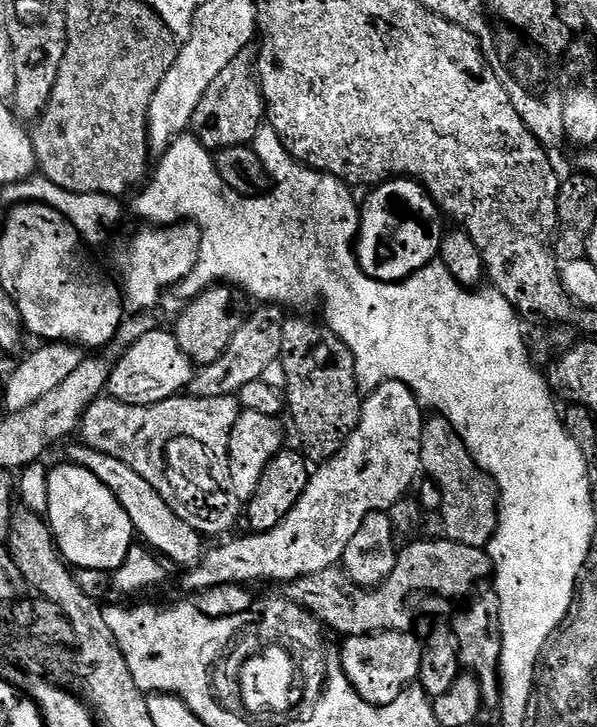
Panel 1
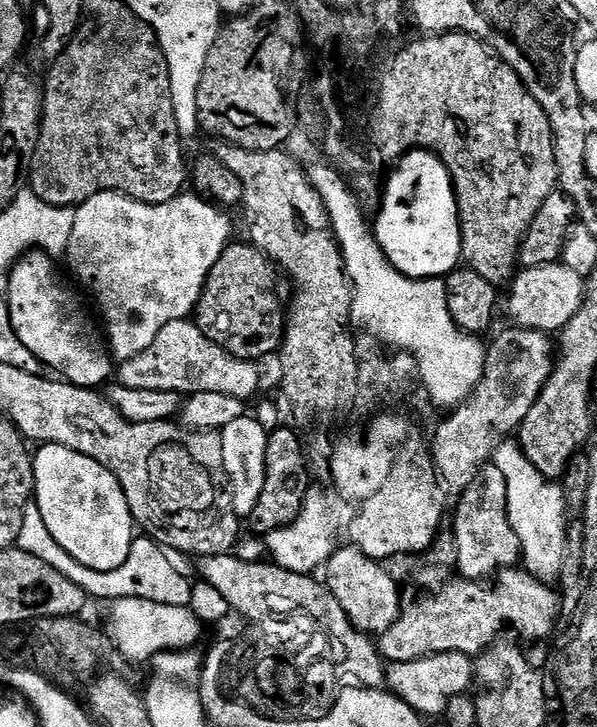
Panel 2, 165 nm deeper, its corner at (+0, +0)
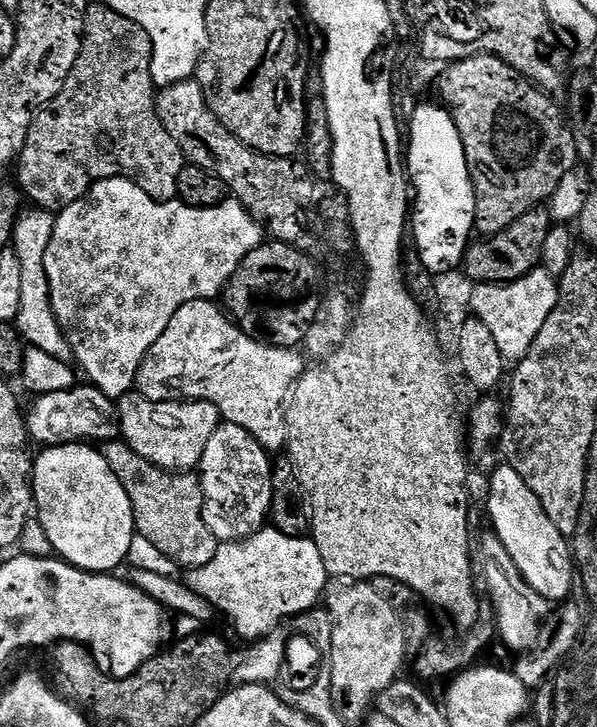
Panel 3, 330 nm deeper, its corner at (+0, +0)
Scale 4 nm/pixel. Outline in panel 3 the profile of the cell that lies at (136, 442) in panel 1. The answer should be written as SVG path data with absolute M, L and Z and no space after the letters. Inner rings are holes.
M108 442L103 445L102 451L110 470L114 470L114 478L122 482L126 494L130 498L130 506L134 510L136 531L145 536L162 555L176 564L181 564L181 569L187 570L194 567L205 566L216 552L218 541L215 534L206 526L204 521L204 495L200 489L200 481L195 475L182 472L168 472L164 468L146 462L130 446L123 442Z

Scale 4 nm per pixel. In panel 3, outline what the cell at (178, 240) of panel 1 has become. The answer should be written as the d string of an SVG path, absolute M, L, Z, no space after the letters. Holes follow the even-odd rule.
M115 176L109 180L97 180L80 200L76 200L70 206L59 209L53 226L53 237L45 252L45 274L49 282L49 298L52 303L53 314L60 324L60 330L64 333L72 348L75 363L80 363L82 371L88 375L87 383L96 387L102 394L113 401L119 401L121 396L129 395L136 387L136 372L140 364L146 358L150 346L162 338L162 330L170 326L170 318L178 314L186 302L195 300L216 300L227 288L236 269L240 267L242 258L250 254L265 239L266 232L247 210L240 205L235 198L225 198L221 204L212 208L192 208L188 204L180 203L179 199L159 201L151 200L133 180L124 180L121 176Z

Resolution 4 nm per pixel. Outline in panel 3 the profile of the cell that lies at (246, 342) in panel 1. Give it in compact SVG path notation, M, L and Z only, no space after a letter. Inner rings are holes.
M76 384L73 388L62 391L41 393L41 396L25 415L25 431L40 446L52 447L58 444L95 442L102 444L115 439L114 419L118 410L115 401L102 394L89 384Z

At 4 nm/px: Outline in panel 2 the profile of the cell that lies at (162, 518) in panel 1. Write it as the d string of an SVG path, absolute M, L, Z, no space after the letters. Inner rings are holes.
M233 553L199 557L196 572L203 583L218 590L233 613L238 612L251 625L266 624L269 623L269 618L296 616L300 613L308 616L311 626L314 627L313 634L326 634L330 650L328 658L341 677L350 677L351 681L366 688L381 689L385 685L386 662L377 643L353 625L336 596L326 583L319 579L317 581L317 577L309 573L286 570L271 562L244 561Z

